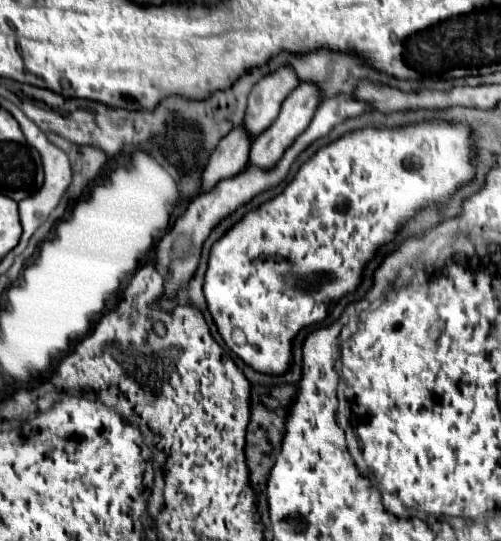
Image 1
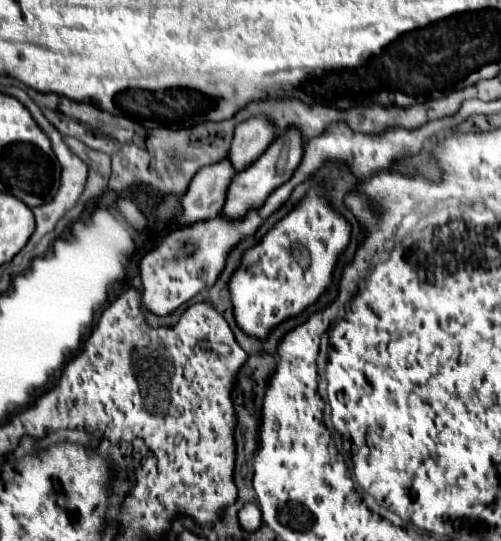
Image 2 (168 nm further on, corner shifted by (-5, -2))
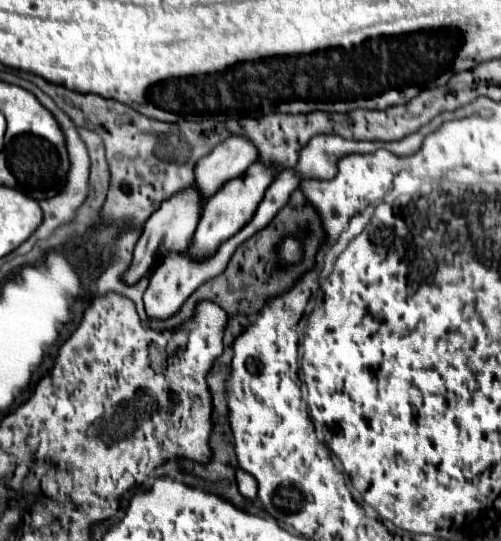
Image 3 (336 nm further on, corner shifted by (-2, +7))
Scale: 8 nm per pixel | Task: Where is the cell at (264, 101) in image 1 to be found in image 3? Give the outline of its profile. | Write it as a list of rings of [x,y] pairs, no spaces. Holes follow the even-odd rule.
[[[231,135],[219,143],[207,157],[199,159],[195,165],[195,183],[199,197],[207,201],[215,195],[227,181],[243,175],[249,165],[257,161],[257,149],[247,137]]]

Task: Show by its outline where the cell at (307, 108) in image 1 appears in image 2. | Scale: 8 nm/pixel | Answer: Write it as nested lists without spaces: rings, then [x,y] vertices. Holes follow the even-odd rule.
[[[298,128],[286,130],[284,134],[280,134],[258,160],[254,160],[250,166],[238,172],[238,176],[232,180],[228,194],[226,194],[226,204],[222,208],[222,214],[226,214],[228,218],[242,218],[246,210],[262,206],[266,196],[272,190],[276,190],[280,184],[284,184],[290,178],[290,174],[298,168],[302,152],[304,152],[304,140],[302,140],[302,134],[298,134]]]

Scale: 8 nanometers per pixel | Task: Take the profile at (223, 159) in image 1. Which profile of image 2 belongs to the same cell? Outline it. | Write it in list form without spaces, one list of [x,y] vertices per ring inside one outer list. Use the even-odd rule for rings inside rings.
[[[228,158],[204,166],[190,182],[186,194],[180,198],[184,214],[176,222],[172,222],[170,228],[218,216],[222,212],[222,206],[226,202],[226,190],[230,188],[230,180],[234,180],[234,176],[236,170]]]

